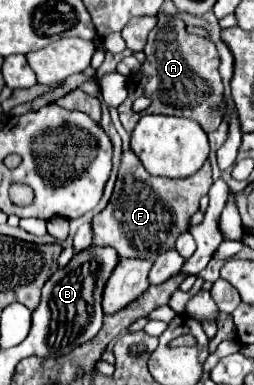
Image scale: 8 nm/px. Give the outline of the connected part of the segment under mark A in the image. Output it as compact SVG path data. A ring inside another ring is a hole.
M159 16L159 22L155 30L149 34L149 40L145 44L145 56L147 60L143 62L141 72L129 76L129 96L127 100L119 106L119 116L121 124L127 132L133 132L135 124L143 116L143 112L149 114L171 114L171 116L183 116L183 118L193 118L205 132L217 130L221 124L221 116L211 112L211 106L215 100L221 98L223 94L223 84L221 76L217 72L219 58L213 42L209 42L203 36L189 34L185 30L185 24L179 18L167 18ZM147 96L151 100L149 108L143 112L133 112L131 106L135 98Z

